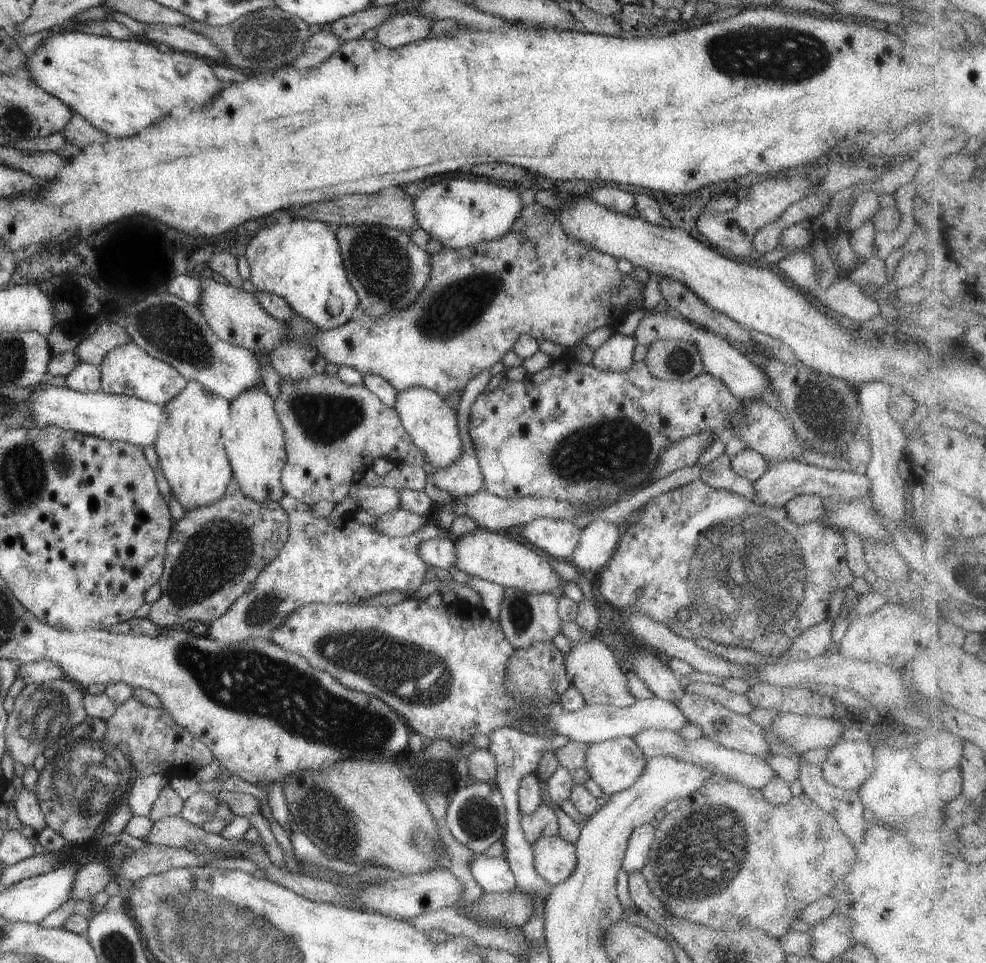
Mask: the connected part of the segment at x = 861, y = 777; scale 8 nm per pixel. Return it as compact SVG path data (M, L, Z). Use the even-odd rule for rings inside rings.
M840 739L829 748L821 775L828 784L847 791L857 791L874 772L874 747L865 740Z

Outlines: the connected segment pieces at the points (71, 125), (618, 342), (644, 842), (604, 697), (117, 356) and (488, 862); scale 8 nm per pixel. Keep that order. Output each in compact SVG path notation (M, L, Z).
M73 113L70 122L62 128L60 134L66 138L66 142L83 149L89 145L106 144L112 137L104 131L92 126L88 120L84 120L78 113Z
M613 333L594 351L591 364L606 372L624 372L633 363L632 354L636 344L632 334Z
M644 823L634 828L628 840L622 868L627 873L634 870L642 870L646 864L646 856L650 850L651 844L654 841L656 829L651 823Z
M594 637L583 643L576 643L571 651L563 657L566 674L571 678L571 684L585 698L586 703L626 708L636 702L637 699L628 692L626 675L620 669L618 659L614 657L602 638Z
M132 339L128 344L116 346L110 352L106 352L106 356L99 366L99 371L100 391L108 394L128 395L152 404L166 405L178 392L186 388L188 381L170 364L150 356Z
M475 853L470 862L474 880L488 893L514 892L517 882L505 857L484 856Z

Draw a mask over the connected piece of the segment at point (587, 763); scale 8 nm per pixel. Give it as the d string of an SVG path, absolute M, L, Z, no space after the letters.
M616 737L604 742L587 744L587 746L588 752L586 752L583 767L588 770L588 774L607 797L630 788L640 778L640 774L648 764L648 756L641 752L636 741L630 737Z

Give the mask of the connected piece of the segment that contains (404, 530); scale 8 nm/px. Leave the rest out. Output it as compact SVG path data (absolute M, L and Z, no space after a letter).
M398 509L378 517L374 528L391 537L402 537L414 534L418 528L431 520L430 517L426 518L404 509Z

